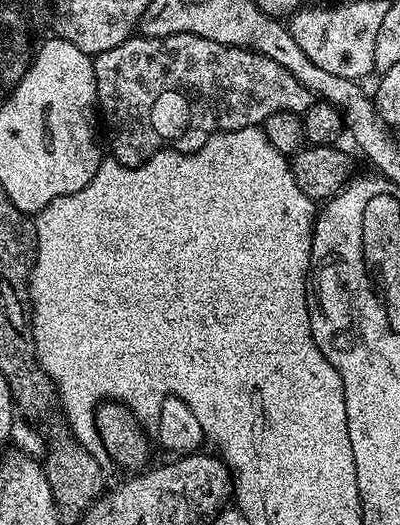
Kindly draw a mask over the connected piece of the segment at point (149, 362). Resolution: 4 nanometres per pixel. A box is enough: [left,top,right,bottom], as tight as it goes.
[29,126,358,499]

